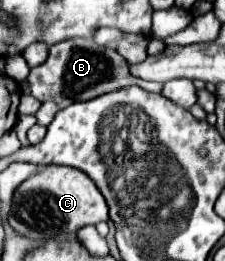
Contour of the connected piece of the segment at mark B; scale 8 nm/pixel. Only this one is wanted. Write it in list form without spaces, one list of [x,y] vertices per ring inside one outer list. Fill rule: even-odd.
[[[69,39],[59,45],[53,45],[49,49],[47,61],[43,65],[31,69],[27,81],[29,81],[27,93],[31,93],[33,97],[37,97],[41,101],[41,107],[35,113],[37,123],[45,125],[45,127],[53,121],[53,117],[59,109],[63,109],[71,103],[77,103],[77,101],[89,101],[93,97],[123,89],[127,85],[139,85],[147,91],[161,89],[159,83],[147,83],[147,81],[133,77],[129,73],[129,63],[125,61],[125,57],[121,57],[115,49],[97,45],[91,39]]]

